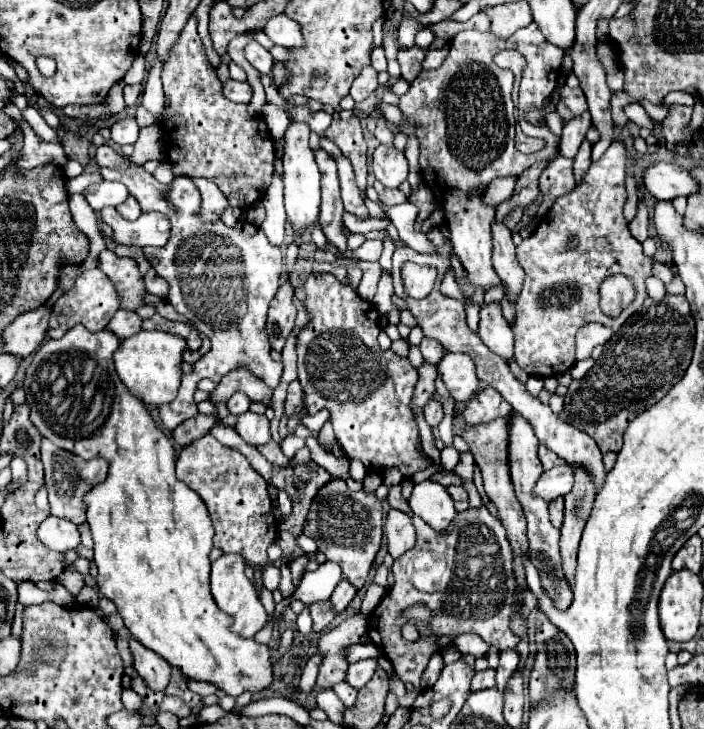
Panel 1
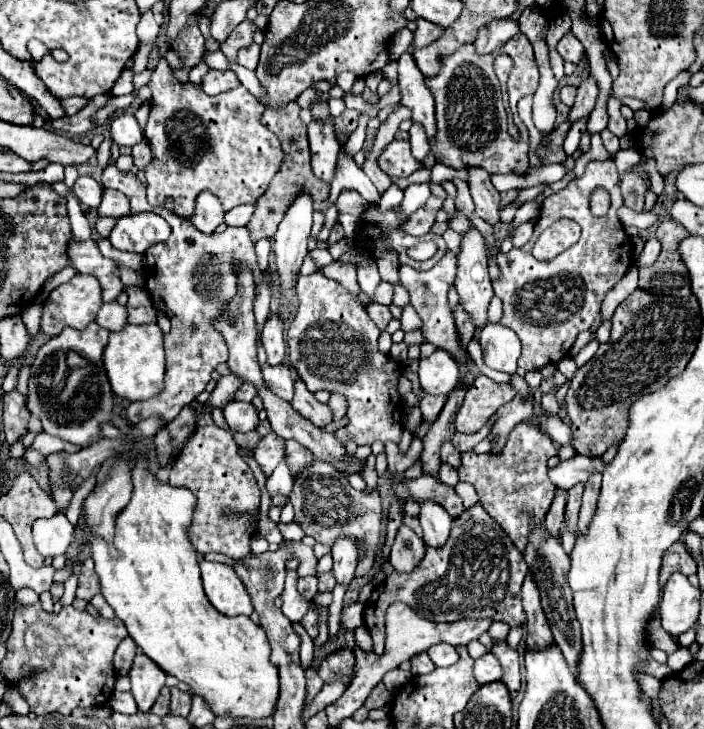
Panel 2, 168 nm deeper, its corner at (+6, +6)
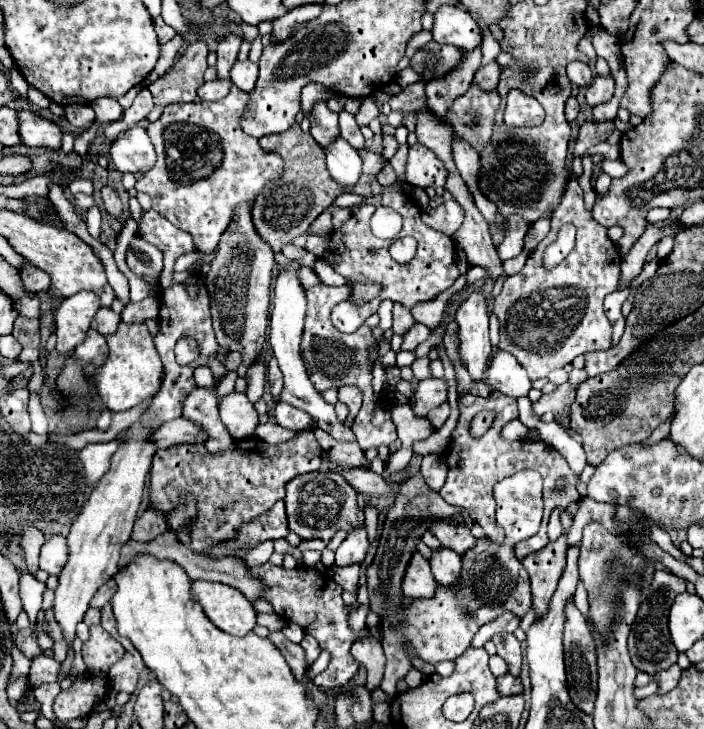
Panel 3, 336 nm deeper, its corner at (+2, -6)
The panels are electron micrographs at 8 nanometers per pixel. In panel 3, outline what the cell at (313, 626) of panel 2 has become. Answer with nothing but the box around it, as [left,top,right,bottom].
[300,634,320,666]

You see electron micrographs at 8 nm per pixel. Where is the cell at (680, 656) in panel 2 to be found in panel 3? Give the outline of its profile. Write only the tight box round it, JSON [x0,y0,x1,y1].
[652,664,682,694]

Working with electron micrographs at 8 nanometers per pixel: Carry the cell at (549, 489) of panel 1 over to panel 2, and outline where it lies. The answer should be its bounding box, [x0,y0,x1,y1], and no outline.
[548,454,606,490]

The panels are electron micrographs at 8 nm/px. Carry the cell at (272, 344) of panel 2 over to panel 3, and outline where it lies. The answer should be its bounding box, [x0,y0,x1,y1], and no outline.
[268,356,282,398]

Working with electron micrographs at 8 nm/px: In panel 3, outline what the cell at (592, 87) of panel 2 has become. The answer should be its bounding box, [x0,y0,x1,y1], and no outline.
[586,78,614,106]

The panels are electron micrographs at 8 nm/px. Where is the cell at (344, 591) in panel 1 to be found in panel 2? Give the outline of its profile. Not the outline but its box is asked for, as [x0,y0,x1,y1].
[332,536,358,582]

